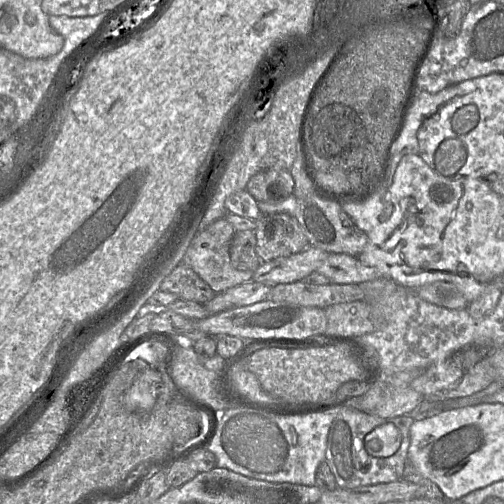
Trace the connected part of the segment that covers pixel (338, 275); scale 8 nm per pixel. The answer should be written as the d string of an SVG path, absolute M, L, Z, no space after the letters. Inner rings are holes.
M332 253L316 270L334 284L361 284L385 278L376 268L360 262L356 256Z

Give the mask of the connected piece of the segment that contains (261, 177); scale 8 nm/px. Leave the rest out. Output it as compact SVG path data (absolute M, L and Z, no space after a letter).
M268 168L253 175L246 190L258 202L278 203L293 195L294 180L289 170Z

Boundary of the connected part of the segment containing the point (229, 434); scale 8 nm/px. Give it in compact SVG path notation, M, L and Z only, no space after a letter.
M247 408L222 411L216 433L207 449L216 457L216 467L226 468L243 476L273 483L315 486L316 470L325 461L327 437L334 419L334 410L301 416L280 416Z

